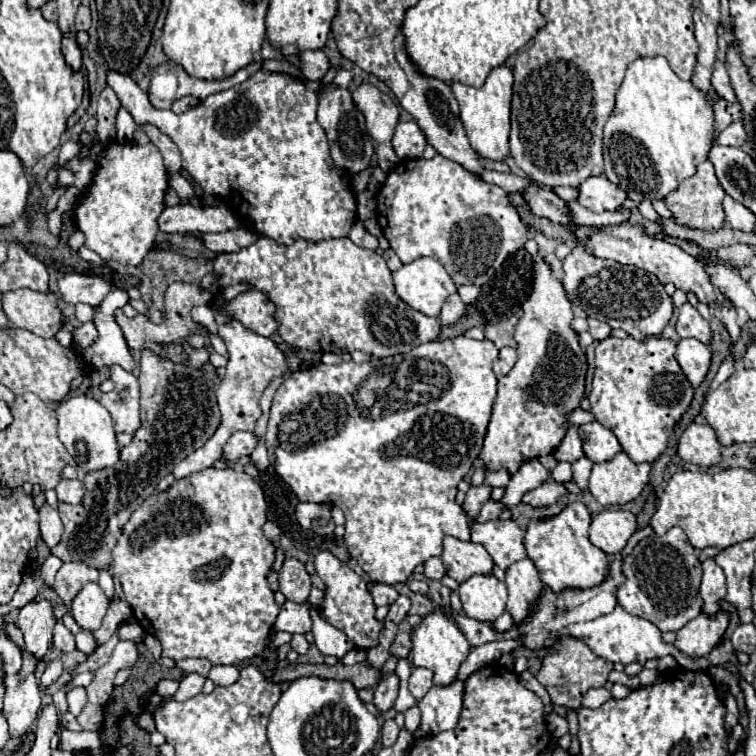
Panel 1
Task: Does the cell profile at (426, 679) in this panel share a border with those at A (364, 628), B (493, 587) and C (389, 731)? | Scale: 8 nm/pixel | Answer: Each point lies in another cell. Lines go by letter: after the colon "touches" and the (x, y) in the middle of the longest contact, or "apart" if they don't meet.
A: apart
B: apart
C: apart

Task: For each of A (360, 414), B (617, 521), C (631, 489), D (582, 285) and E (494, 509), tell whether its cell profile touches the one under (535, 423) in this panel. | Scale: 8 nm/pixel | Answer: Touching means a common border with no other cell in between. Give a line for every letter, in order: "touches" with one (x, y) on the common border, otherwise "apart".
A: touches (489, 419)
B: apart
C: apart
D: touches (566, 294)
E: apart

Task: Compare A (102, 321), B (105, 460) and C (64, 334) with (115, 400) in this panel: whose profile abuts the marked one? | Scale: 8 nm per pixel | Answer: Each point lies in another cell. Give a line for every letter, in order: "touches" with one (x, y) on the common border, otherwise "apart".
A: touches (120, 366)
B: touches (109, 413)
C: apart

